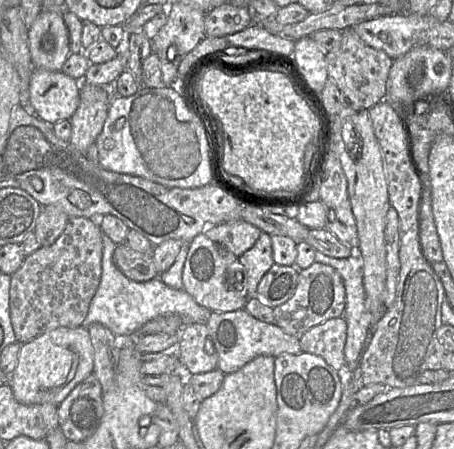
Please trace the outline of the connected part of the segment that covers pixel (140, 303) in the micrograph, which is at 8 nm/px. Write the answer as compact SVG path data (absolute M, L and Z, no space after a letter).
M103 232L102 244L100 282L81 326L88 328L93 323L99 323L108 328L118 338L132 338L135 337L135 331L146 322L163 315L177 315L183 320L184 325L207 323L212 311L199 305L183 289L182 273L189 251L189 244L185 244L181 248L175 262L167 271L144 282L130 280L116 267L112 256L117 244Z

